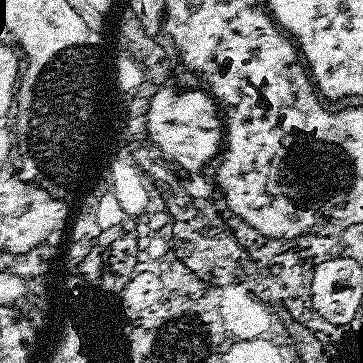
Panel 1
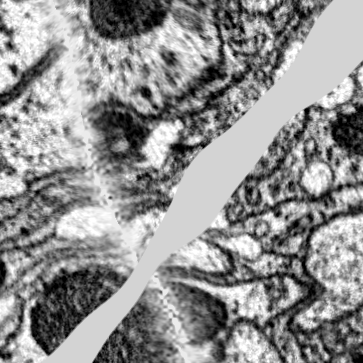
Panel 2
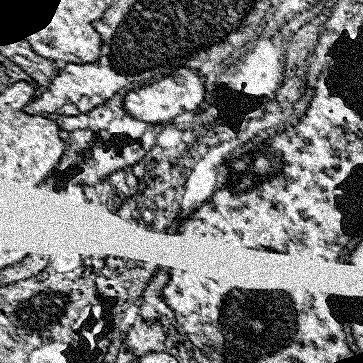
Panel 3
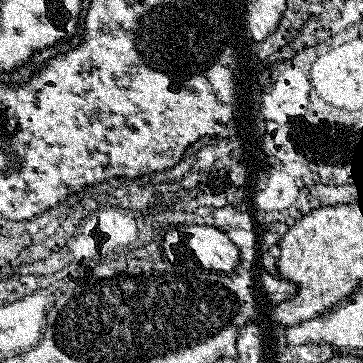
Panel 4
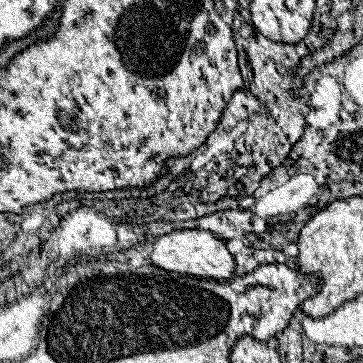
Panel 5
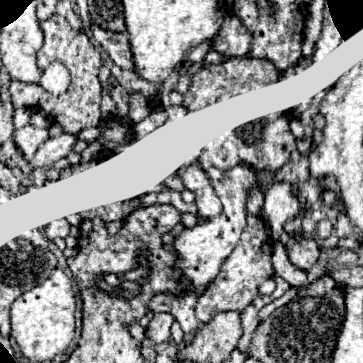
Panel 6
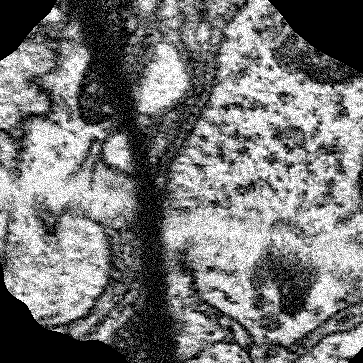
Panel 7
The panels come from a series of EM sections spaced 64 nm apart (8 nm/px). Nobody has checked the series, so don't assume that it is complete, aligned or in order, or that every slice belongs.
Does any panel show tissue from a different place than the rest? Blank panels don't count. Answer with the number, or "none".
6

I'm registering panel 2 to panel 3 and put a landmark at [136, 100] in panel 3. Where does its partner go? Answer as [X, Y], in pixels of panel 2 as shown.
[222, 269]

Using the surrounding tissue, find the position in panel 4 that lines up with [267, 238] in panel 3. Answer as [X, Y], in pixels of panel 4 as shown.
[159, 81]

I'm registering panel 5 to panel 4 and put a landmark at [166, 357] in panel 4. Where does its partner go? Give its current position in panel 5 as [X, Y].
[153, 355]

